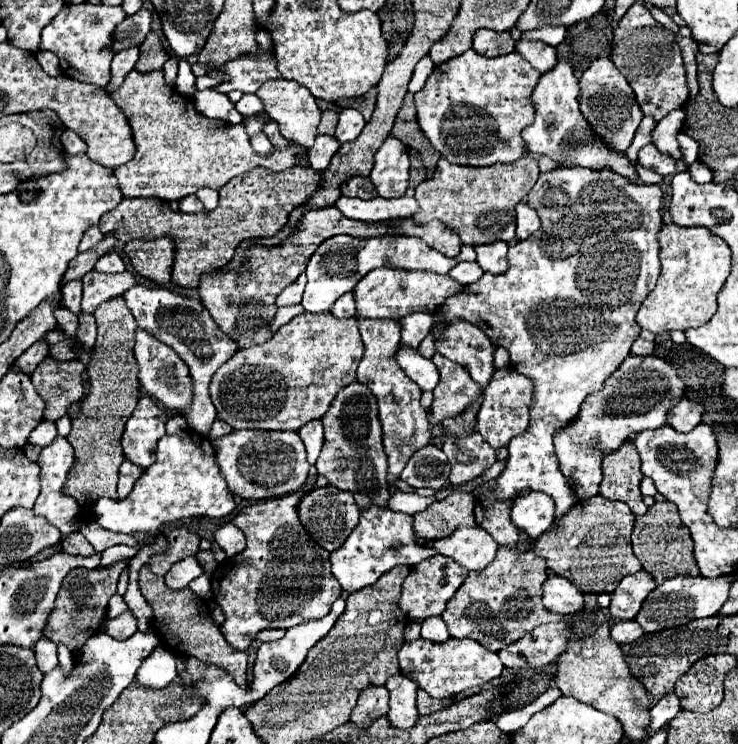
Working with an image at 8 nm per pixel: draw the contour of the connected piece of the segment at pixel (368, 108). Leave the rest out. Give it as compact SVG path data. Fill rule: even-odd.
M373 87L367 95L357 97L357 99L345 99L345 101L339 101L337 105L339 105L339 107L357 109L357 111L365 117L365 121L369 121L371 115L373 115L373 109L375 109L375 99L377 99L377 89Z

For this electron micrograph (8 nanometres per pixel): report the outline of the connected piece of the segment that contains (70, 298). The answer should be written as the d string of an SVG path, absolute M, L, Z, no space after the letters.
M69 281L61 289L63 295L63 307L67 307L71 313L81 313L81 281Z

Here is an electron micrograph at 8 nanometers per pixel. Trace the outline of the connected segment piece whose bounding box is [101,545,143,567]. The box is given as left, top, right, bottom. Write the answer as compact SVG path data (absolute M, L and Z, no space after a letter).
M115 545L115 547L109 547L103 551L103 563L101 567L109 567L111 563L117 563L117 561L123 561L123 559L131 559L135 557L135 553L139 553L143 545L139 547L127 547L127 545Z

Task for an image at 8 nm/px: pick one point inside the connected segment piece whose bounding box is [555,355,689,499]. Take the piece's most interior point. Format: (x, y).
(637, 396)

